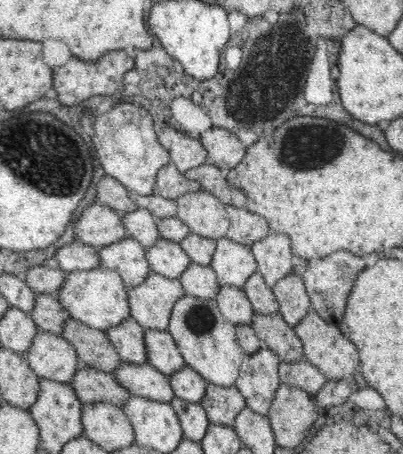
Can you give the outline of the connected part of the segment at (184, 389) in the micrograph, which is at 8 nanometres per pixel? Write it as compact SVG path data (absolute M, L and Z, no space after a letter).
M183 366L179 372L167 375L173 393L187 402L199 403L205 396L208 382L189 366Z

